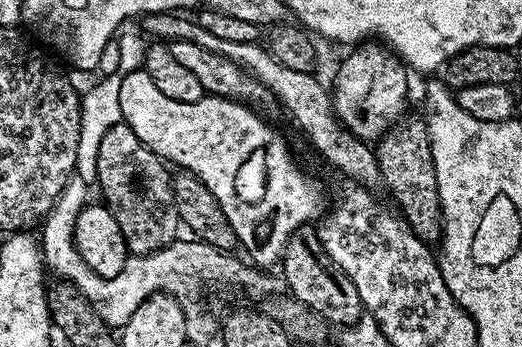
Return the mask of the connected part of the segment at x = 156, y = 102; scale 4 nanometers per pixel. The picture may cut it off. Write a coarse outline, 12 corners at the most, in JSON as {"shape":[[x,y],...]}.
{"shape":[[141,67],[123,121],[197,175],[259,269],[323,189],[250,104],[177,103]]}

